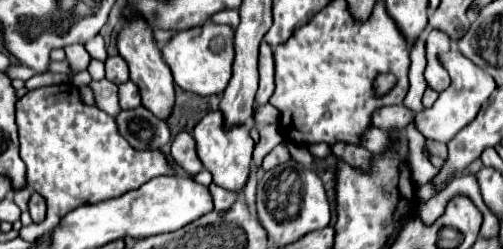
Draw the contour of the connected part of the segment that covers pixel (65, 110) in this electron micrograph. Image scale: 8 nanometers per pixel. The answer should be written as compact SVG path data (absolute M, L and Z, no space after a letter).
M68 83L40 87L20 97L16 103L16 123L20 133L20 157L26 163L26 181L30 189L34 189L46 199L50 213L70 211L76 209L78 205L90 205L110 197L120 197L132 189L138 189L140 185L158 175L176 175L176 169L160 149L156 151L134 149L118 133L114 117L106 115L94 105L82 103L78 87Z

